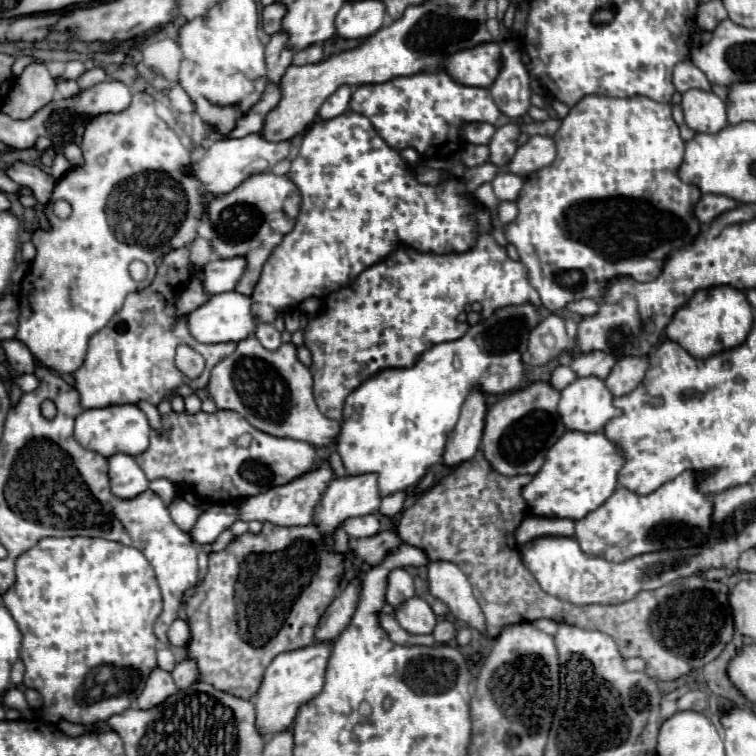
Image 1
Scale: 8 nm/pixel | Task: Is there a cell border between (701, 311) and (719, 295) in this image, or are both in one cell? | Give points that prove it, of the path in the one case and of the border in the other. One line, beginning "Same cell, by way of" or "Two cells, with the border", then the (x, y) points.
Same cell, by way of (713, 308)

